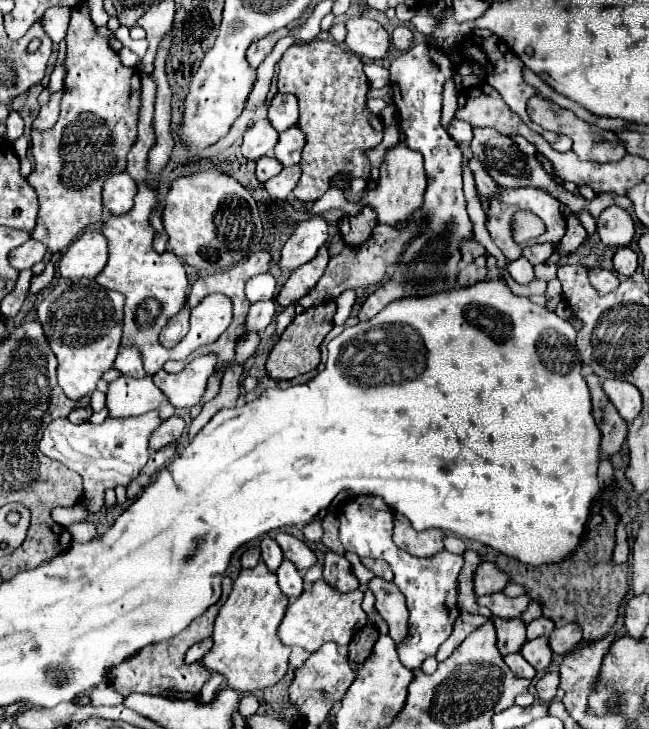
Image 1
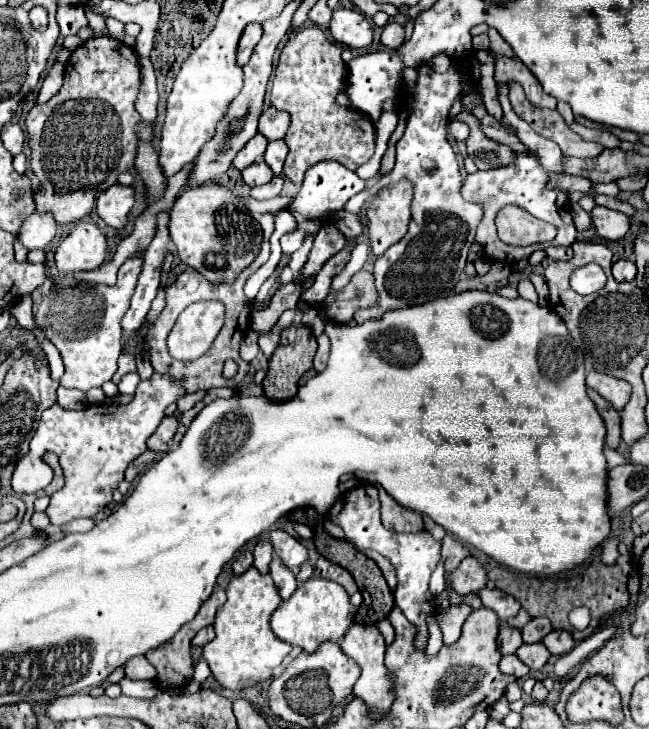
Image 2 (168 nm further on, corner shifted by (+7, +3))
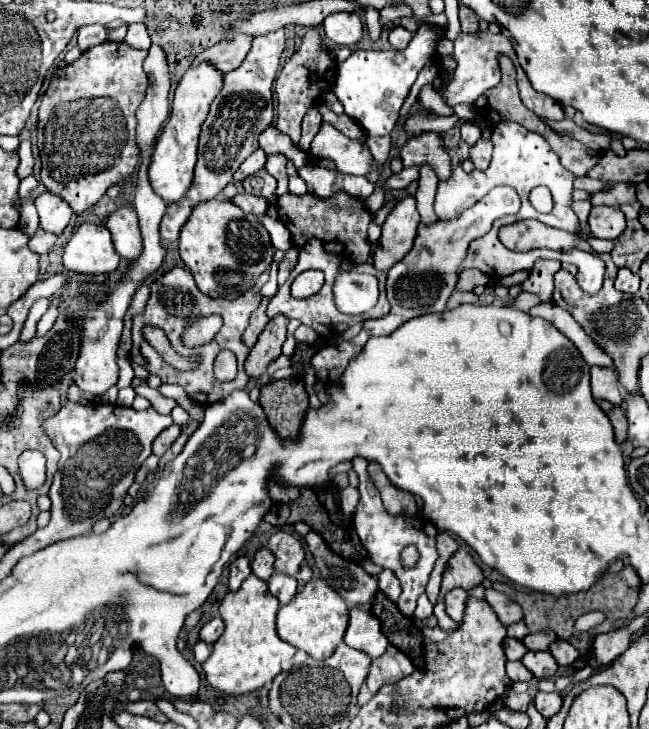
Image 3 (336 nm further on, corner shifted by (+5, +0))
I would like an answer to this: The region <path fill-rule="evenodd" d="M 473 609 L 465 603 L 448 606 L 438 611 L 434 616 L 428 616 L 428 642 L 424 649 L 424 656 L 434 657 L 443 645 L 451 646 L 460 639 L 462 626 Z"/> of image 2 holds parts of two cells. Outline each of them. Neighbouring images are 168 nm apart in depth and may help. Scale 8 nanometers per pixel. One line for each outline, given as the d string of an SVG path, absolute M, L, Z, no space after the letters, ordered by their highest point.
M465 603L457 606L448 606L445 610L436 613L437 623L443 635L444 645L451 646L460 639L462 626L473 609Z
M436 614L434 616L428 616L426 618L426 622L428 622L428 642L426 643L426 649L424 649L424 656L426 657L434 657L441 650L444 645L444 639L442 632L440 630L440 625L437 623Z

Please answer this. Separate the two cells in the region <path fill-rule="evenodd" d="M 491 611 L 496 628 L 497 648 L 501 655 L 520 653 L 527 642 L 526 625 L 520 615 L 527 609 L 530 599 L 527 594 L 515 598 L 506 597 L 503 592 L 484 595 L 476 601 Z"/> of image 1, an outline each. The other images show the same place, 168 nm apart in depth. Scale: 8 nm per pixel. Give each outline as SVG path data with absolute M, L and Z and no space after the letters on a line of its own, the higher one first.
M503 592L484 595L476 601L478 605L487 607L498 619L516 619L527 609L530 599L527 594L515 598L506 597Z
M492 616L496 628L497 648L501 655L520 653L523 644L527 642L526 625L521 618L498 619Z

